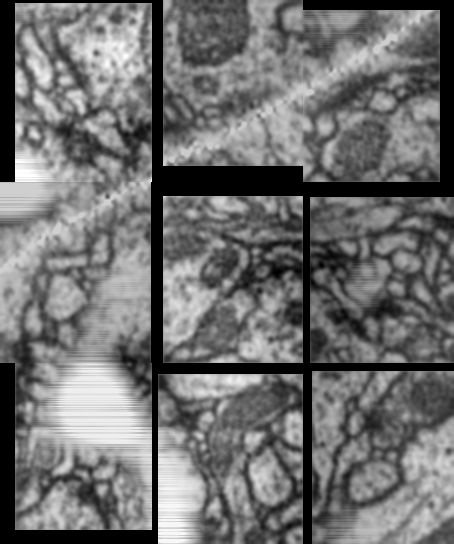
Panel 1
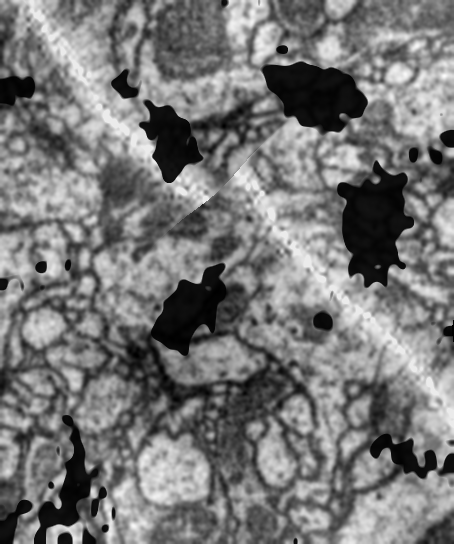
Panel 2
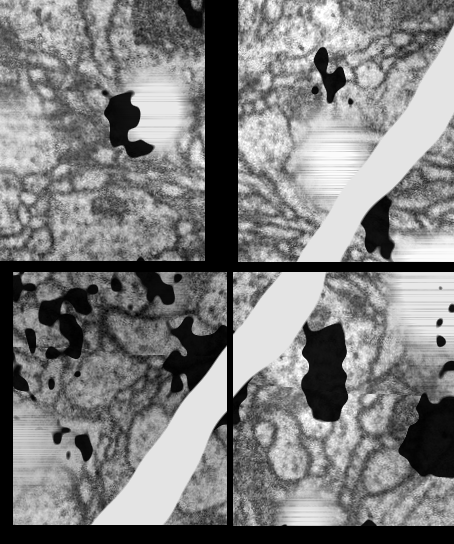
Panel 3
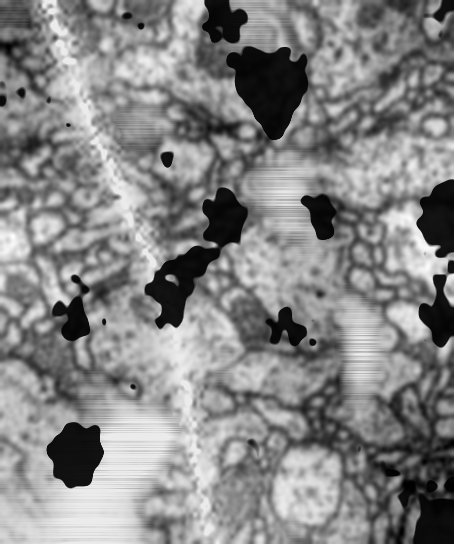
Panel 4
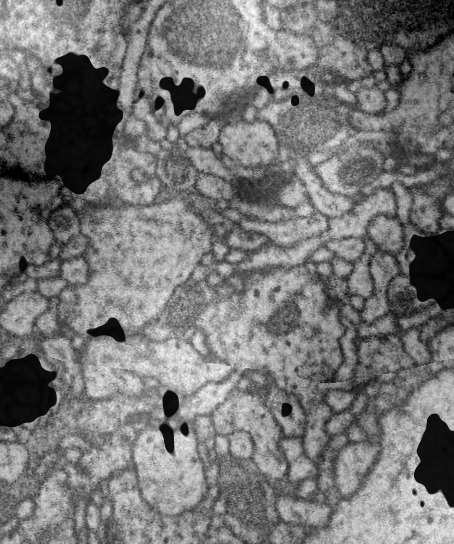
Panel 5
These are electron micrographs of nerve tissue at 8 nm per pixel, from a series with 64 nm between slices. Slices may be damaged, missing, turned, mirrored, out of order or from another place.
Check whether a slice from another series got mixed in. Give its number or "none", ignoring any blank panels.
none

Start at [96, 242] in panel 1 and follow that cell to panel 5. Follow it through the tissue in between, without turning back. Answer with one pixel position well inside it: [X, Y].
[75, 271]

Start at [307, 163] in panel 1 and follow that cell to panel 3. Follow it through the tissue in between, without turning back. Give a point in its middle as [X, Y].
[265, 141]

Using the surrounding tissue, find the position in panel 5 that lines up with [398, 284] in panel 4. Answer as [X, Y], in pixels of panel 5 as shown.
[37, 273]

